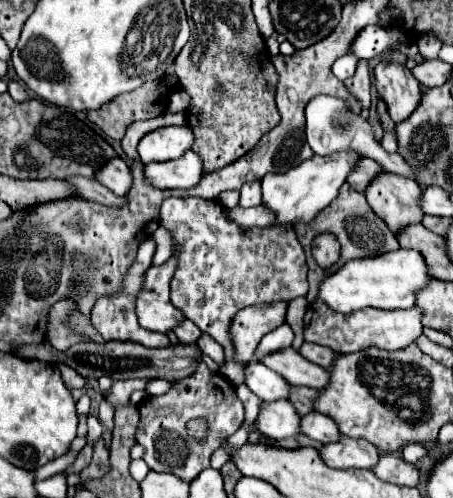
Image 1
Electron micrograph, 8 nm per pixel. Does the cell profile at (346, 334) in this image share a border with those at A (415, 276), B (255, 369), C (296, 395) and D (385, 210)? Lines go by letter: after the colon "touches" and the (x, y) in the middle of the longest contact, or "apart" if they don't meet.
A: touches (361, 309)
B: apart
C: apart
D: apart

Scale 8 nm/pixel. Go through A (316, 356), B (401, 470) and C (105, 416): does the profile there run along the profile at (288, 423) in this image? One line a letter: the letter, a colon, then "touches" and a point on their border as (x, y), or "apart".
A: apart
B: apart
C: apart

